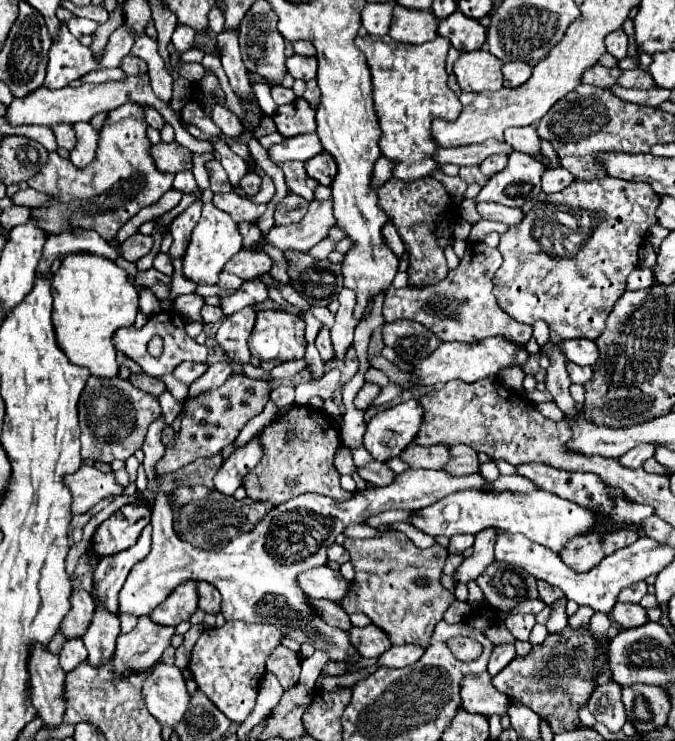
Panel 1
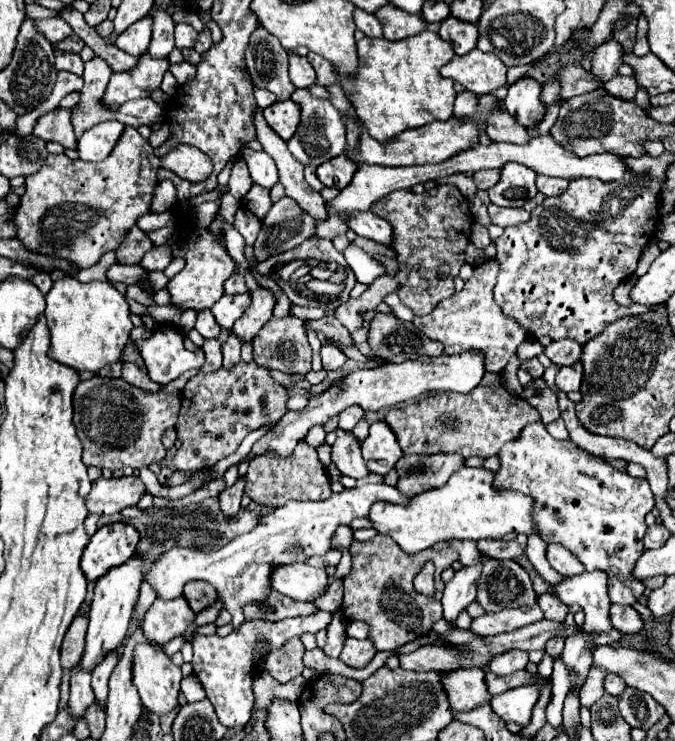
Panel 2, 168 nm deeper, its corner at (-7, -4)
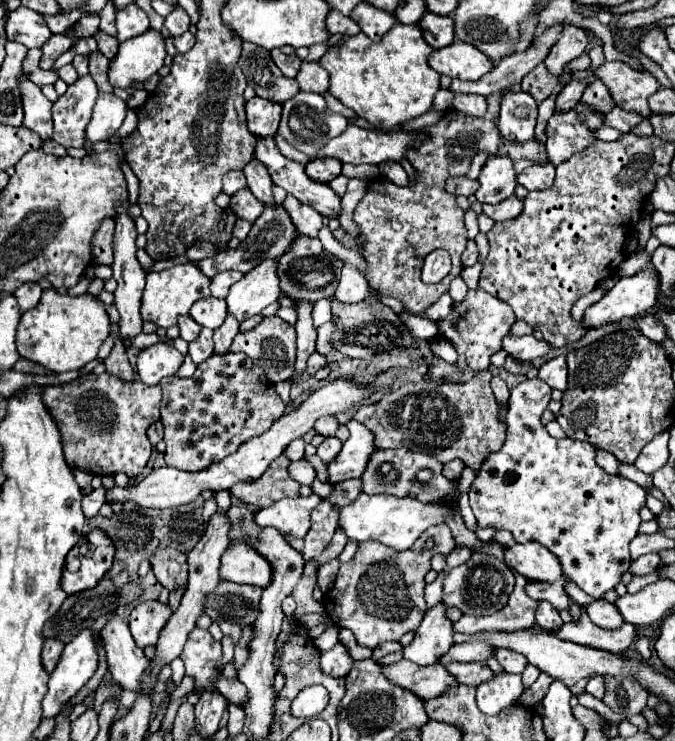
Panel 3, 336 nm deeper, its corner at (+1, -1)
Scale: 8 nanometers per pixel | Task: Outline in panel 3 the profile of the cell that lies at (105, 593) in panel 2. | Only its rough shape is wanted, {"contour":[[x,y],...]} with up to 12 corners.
{"contour":[[92,630],[74,636],[48,680],[54,718],[98,670]]}

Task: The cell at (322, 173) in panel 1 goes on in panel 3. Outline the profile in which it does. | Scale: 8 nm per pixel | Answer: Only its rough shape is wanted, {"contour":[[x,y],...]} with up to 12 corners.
{"contour":[[316,158],[306,174],[316,182],[330,182],[342,172],[342,162]]}

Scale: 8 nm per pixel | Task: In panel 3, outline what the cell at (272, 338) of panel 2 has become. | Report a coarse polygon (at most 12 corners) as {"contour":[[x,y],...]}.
{"contour":[[268,316],[238,332],[230,350],[262,366],[270,382],[292,376],[296,330]]}

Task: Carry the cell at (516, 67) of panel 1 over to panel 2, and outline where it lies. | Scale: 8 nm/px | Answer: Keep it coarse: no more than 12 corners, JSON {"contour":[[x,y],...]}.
{"contour":[[534,79],[510,85],[508,113],[526,129],[546,115],[542,85]]}

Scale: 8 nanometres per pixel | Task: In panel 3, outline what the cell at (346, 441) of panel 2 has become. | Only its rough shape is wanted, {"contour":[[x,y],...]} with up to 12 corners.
{"contour":[[330,436],[318,446],[318,456],[328,464],[340,454],[342,440]]}

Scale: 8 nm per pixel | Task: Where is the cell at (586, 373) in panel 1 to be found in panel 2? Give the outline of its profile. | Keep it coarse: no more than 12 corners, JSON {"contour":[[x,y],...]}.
{"contour":[[582,365],[560,367],[556,385],[568,391],[580,391]]}

